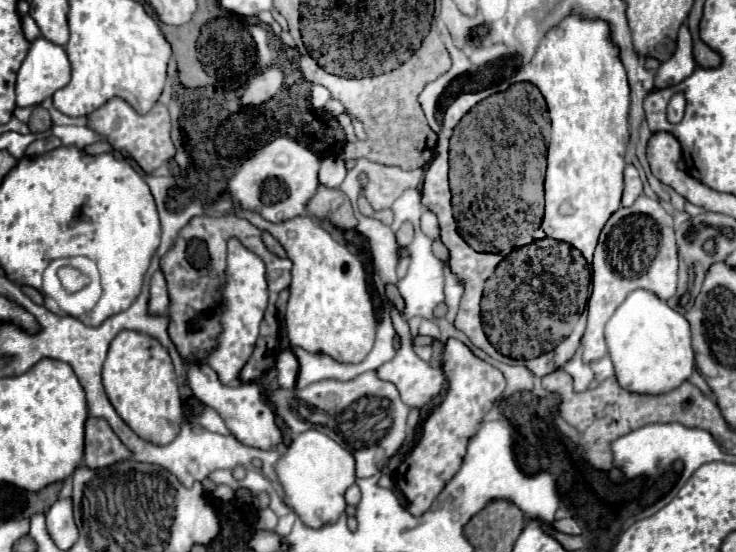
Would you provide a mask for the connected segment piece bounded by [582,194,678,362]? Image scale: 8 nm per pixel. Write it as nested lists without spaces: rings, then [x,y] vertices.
[[[646,194],[638,196],[638,200],[628,208],[620,206],[602,228],[592,260],[592,294],[586,304],[588,324],[582,336],[584,362],[594,362],[606,356],[604,326],[632,290],[644,288],[654,292],[658,298],[668,300],[676,294],[676,274],[678,248],[674,240],[672,216],[658,200],[652,200]]]

